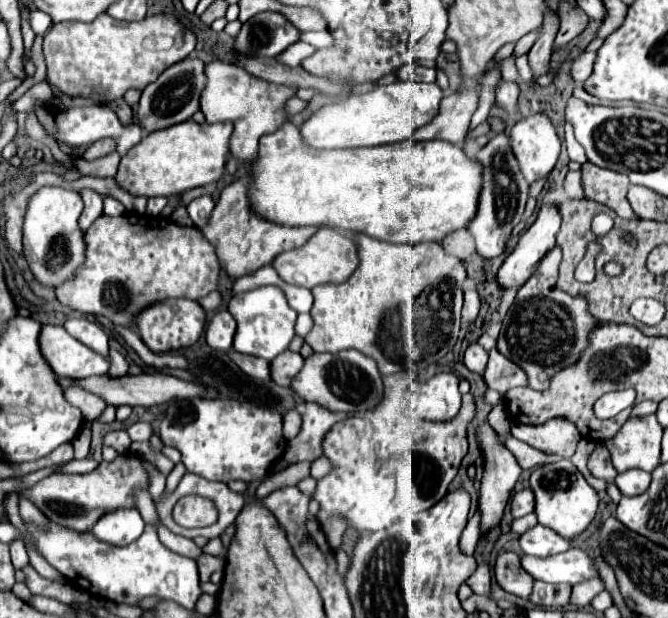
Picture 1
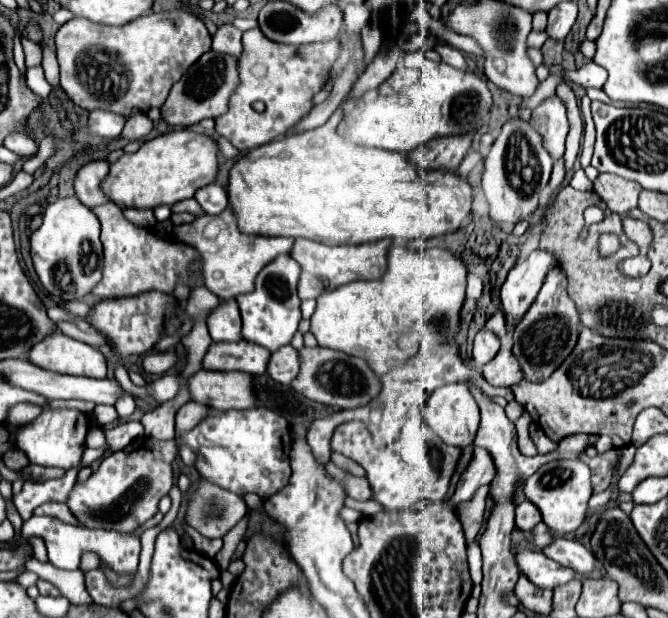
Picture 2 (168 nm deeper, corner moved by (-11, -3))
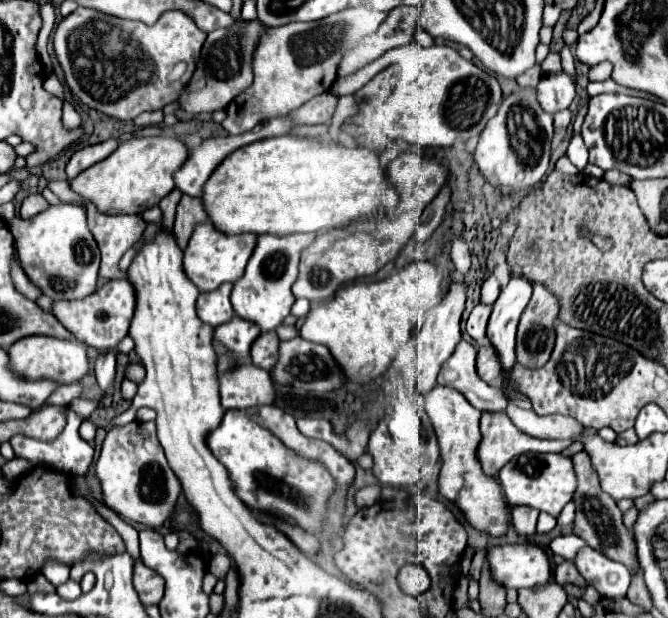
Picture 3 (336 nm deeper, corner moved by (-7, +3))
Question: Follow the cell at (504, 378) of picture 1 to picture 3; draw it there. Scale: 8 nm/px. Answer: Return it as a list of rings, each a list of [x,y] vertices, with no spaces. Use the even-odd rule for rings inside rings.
[[[482,340],[482,342],[476,342],[476,348],[478,348],[478,358],[476,358],[478,376],[486,384],[498,386],[498,382],[502,380],[502,368],[498,364],[498,358],[496,358],[492,344],[488,340]]]

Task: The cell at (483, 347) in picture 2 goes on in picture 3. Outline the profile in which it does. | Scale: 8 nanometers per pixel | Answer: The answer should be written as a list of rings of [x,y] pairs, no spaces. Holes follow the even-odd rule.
[[[476,304],[474,310],[470,312],[470,318],[466,322],[466,330],[474,340],[486,338],[486,324],[488,324],[490,312],[492,312],[490,304]]]

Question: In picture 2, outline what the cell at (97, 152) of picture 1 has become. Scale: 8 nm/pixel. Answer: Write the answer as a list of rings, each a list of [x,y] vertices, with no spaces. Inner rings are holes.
[[[132,114],[128,120],[126,120],[126,126],[124,126],[124,132],[122,132],[122,138],[126,142],[134,142],[134,140],[144,140],[152,130],[152,120],[146,116],[146,114]]]

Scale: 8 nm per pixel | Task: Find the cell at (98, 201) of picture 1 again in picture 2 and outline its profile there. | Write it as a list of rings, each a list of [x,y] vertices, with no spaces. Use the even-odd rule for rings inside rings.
[[[106,160],[90,162],[84,168],[80,168],[80,172],[74,180],[74,190],[76,190],[76,196],[88,208],[96,208],[100,204],[110,202],[110,198],[102,190],[104,176],[108,176],[108,162]]]

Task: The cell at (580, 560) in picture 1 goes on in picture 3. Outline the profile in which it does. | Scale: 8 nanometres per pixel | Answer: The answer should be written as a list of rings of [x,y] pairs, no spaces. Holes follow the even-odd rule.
[[[502,544],[486,550],[492,580],[504,588],[534,588],[550,578],[550,558],[536,544]]]

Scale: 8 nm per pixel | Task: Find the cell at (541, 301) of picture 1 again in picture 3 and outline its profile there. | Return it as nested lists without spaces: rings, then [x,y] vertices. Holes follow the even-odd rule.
[[[534,284],[534,294],[522,312],[518,324],[518,342],[516,342],[516,358],[522,366],[542,368],[554,346],[554,324],[560,306],[552,292],[548,292],[542,284]]]

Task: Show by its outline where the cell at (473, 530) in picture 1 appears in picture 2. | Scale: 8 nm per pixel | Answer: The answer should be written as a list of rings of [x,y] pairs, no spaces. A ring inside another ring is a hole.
[[[478,540],[468,544],[468,564],[470,564],[470,574],[474,580],[474,594],[472,596],[480,596],[480,580],[482,580],[482,554],[480,554],[480,546]]]

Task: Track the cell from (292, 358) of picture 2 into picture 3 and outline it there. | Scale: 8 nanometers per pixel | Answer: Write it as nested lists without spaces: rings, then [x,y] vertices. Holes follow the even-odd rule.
[[[274,330],[272,332],[262,332],[250,348],[252,364],[270,372],[272,366],[276,364],[276,358],[278,358],[278,344],[280,344],[280,340],[278,340]]]

